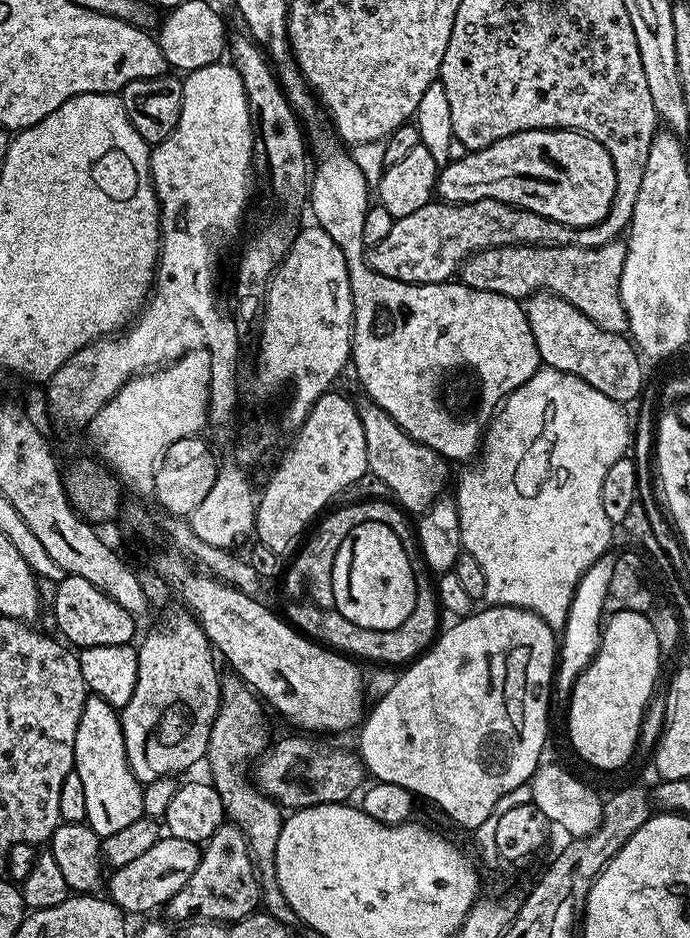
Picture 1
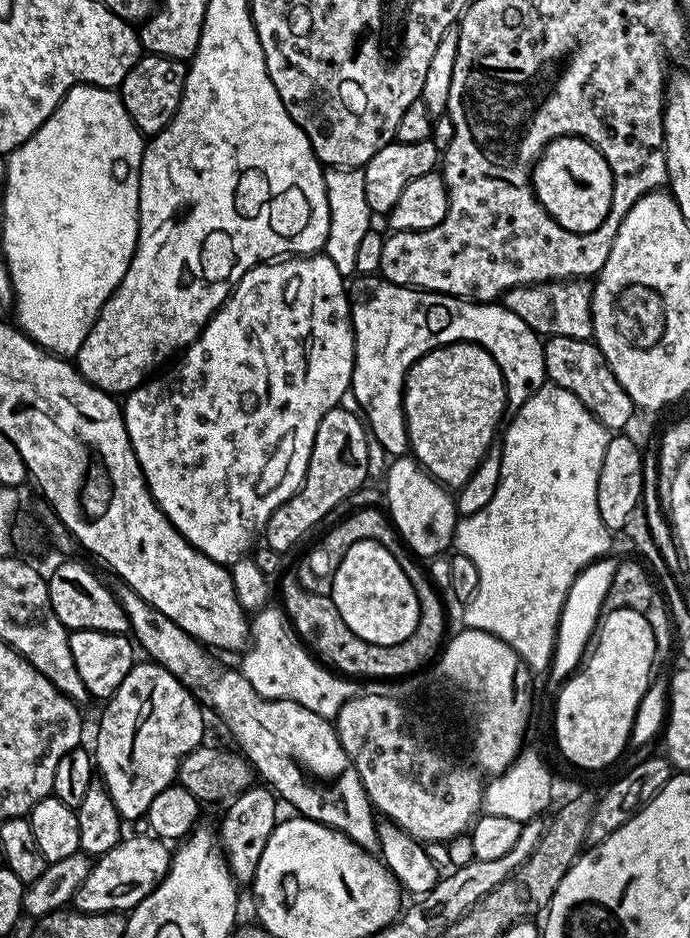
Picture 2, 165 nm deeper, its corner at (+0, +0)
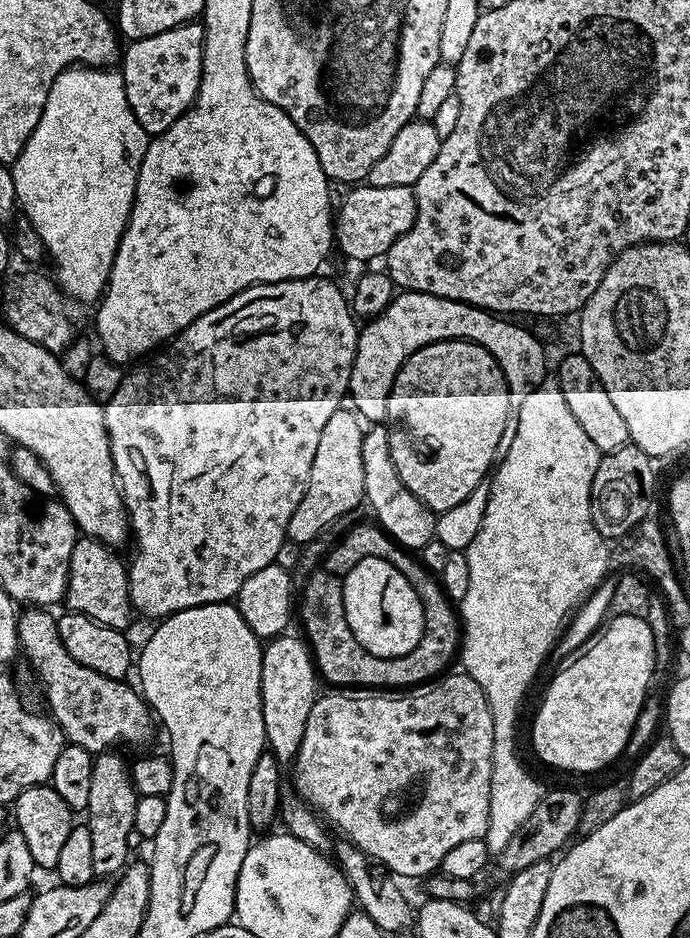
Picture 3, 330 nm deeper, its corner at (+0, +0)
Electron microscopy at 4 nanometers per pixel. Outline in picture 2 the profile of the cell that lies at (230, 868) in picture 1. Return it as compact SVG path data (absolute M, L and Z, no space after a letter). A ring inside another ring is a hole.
M253 786L242 794L227 801L224 817L218 827L218 843L228 861L228 868L237 885L251 885L256 877L256 867L262 858L262 850L266 850L266 842L270 842L270 834L276 829L278 797L267 786ZM260 787L260 788L259 788Z

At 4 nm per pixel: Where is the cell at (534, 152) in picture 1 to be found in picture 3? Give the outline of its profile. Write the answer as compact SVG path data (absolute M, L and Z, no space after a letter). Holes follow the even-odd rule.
M365 183L349 189L334 218L334 242L337 249L352 260L376 260L383 257L416 221L416 193L409 186L373 186Z

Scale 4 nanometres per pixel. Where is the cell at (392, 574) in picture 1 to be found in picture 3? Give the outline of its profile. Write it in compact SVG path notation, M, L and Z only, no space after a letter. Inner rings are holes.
M362 558L342 577L344 613L354 638L370 654L394 659L406 655L424 633L424 604L408 579L382 558Z

